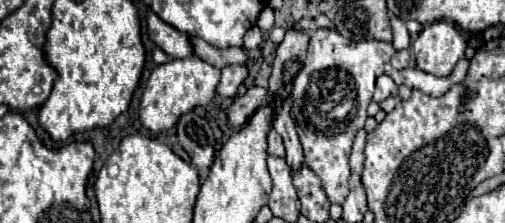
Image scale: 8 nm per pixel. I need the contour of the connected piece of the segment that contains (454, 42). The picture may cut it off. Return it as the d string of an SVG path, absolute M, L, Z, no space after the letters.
M454 22L428 24L412 44L416 66L434 76L450 76L468 48L466 38Z

